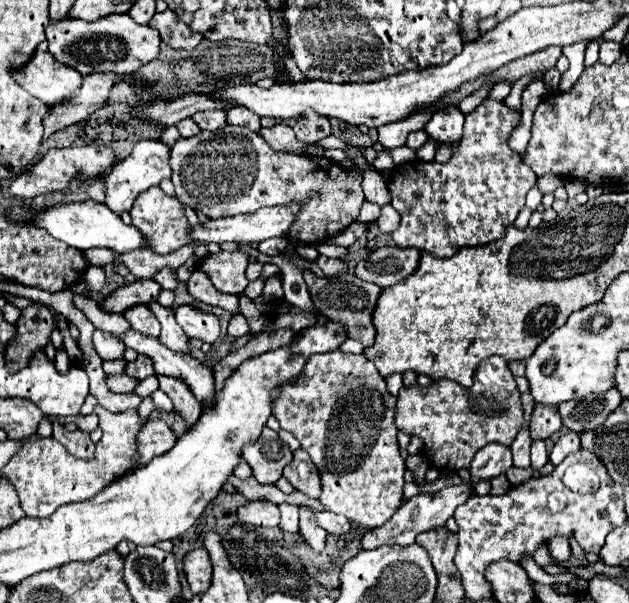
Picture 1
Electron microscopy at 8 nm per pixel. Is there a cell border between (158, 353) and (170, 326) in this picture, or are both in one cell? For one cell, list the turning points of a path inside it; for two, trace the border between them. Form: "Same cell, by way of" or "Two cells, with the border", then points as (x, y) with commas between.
Two cells, with the border (159, 337), (160, 342), (164, 344), (164, 346), (171, 348), (174, 352), (184, 353), (187, 355), (191, 352)

